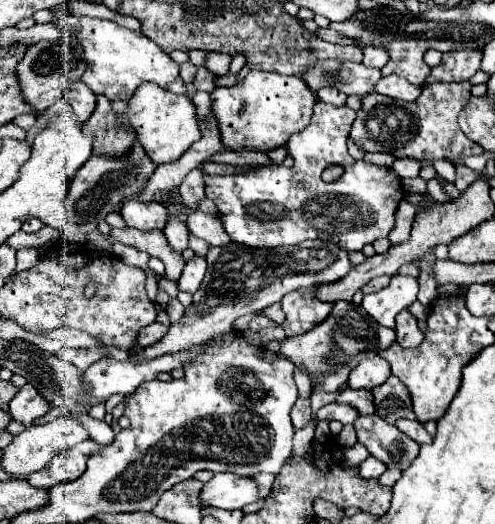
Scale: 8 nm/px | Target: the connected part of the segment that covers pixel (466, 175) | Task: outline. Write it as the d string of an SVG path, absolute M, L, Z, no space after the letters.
M455 166L455 186L457 186L457 190L463 192L477 176L479 174L475 170L467 168L467 166Z

